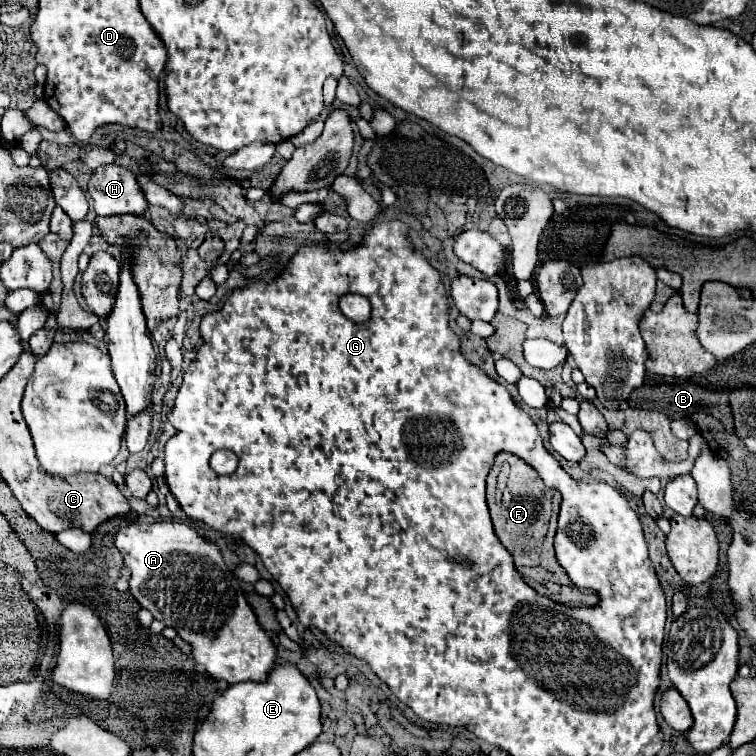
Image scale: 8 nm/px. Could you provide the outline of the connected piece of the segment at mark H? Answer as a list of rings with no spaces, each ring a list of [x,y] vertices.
[[[117,164],[99,166],[93,172],[89,180],[89,196],[95,202],[97,216],[143,216],[147,208],[147,200],[137,178],[127,168]]]

